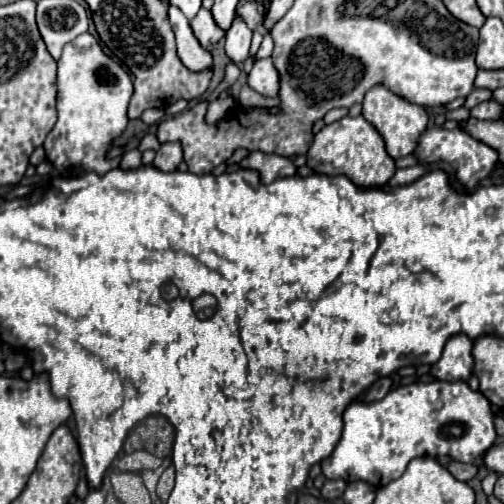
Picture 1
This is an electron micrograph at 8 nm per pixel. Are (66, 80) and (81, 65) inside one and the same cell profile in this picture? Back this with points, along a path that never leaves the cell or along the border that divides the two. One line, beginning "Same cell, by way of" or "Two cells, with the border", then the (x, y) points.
Same cell, by way of (80, 80)

